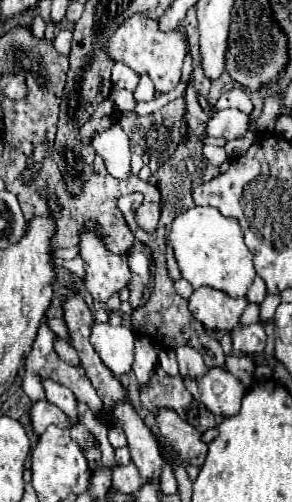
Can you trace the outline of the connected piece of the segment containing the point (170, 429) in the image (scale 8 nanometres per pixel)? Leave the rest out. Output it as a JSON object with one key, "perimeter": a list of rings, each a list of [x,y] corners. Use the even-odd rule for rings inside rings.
{"perimeter":[[[161,409],[155,419],[161,435],[179,453],[183,461],[197,467],[205,463],[209,443],[201,441],[201,433],[193,425],[183,421],[173,409]]]}

